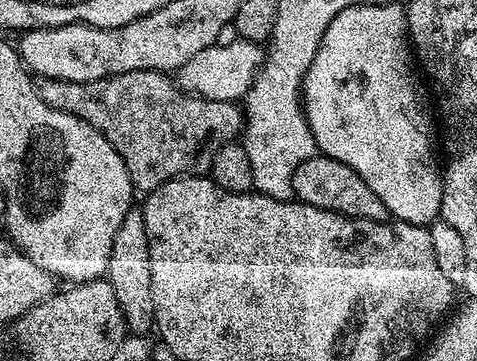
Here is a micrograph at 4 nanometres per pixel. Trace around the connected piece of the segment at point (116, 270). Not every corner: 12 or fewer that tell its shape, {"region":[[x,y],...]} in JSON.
{"region":[[141,209],[116,228],[105,277],[131,335],[151,333],[152,260]]}

